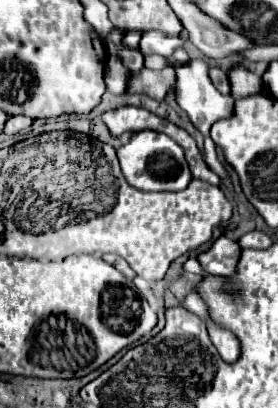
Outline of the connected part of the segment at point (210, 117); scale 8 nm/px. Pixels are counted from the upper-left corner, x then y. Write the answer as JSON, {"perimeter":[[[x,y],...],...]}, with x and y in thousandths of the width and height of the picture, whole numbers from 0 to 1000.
{"perimeter":[[[683,145],[676,159],[633,164],[633,252],[655,272],[669,272],[669,282],[683,287],[683,297],[698,301],[698,311],[734,331],[734,365],[741,365],[737,395],[745,404],[791,434],[817,434],[817,422],[802,402],[788,395],[777,375],[777,355],[755,341],[755,311],[763,301],[777,301],[799,287],[827,287],[842,272],[842,243],[835,238],[806,238],[770,208],[755,184],[741,179],[741,154],[705,154],[705,145]]]}

